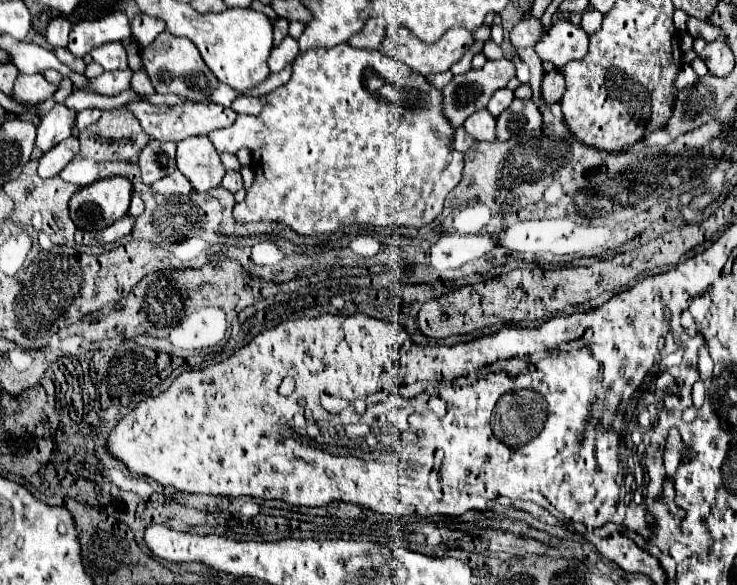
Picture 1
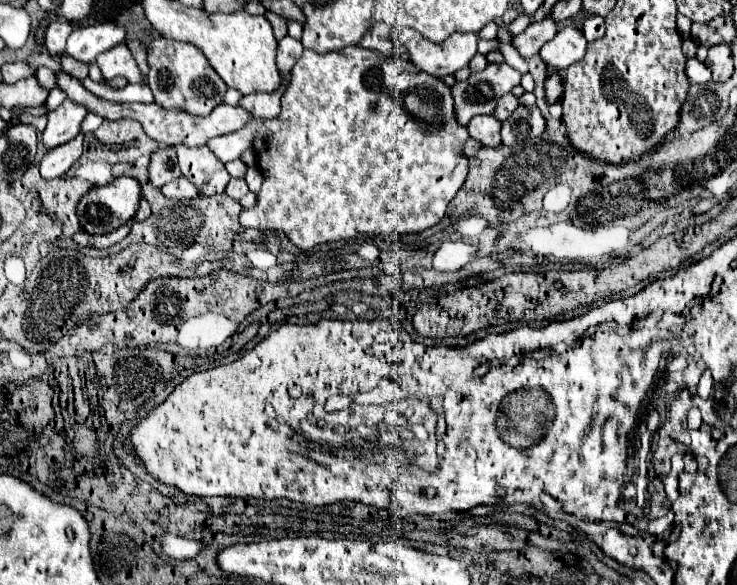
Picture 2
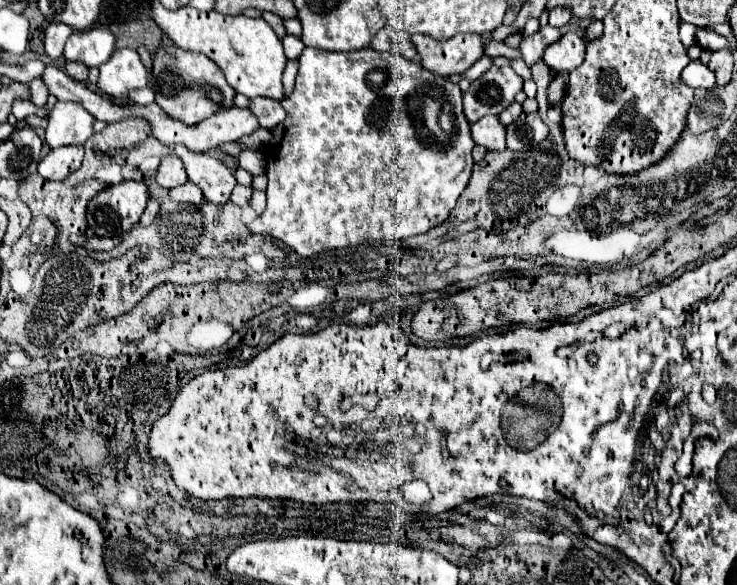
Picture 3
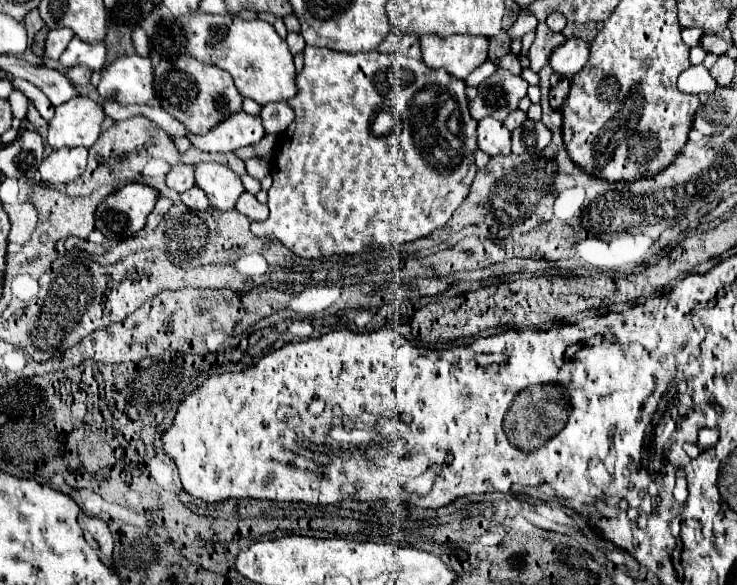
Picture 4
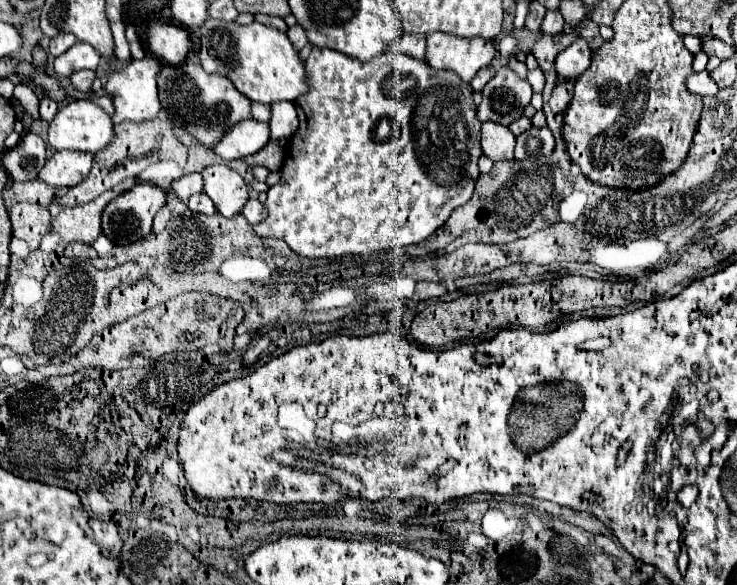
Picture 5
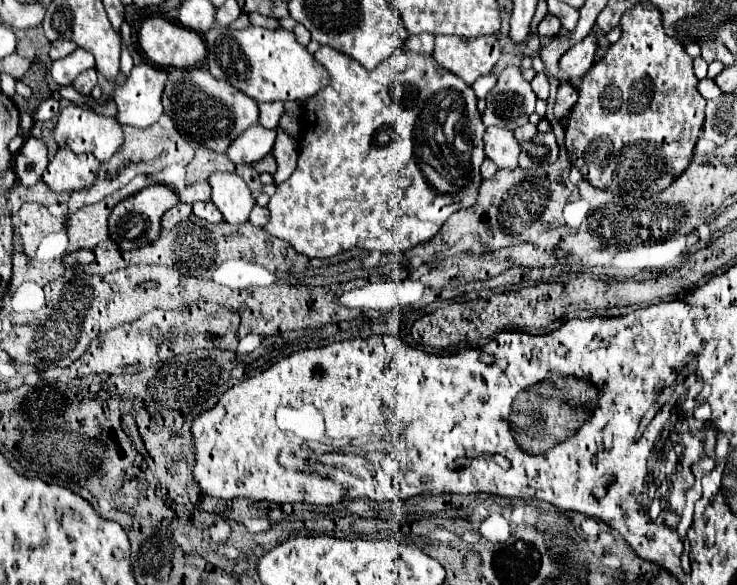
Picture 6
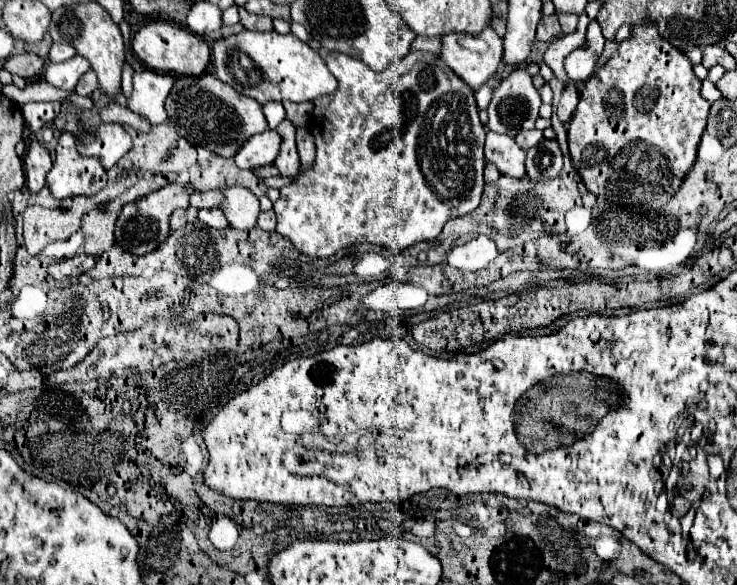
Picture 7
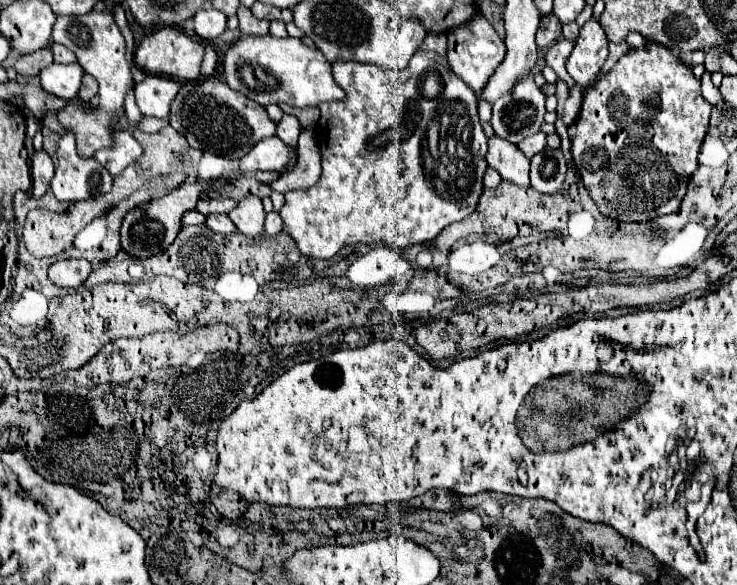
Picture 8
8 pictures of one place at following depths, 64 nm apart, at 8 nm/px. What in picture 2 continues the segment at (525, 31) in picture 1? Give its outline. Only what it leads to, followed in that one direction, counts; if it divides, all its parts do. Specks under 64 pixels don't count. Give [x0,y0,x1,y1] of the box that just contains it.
[514,18,556,58]

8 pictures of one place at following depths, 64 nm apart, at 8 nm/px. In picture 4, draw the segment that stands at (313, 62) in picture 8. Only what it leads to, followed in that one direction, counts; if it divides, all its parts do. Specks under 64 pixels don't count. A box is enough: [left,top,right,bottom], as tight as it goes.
[176,14,296,104]

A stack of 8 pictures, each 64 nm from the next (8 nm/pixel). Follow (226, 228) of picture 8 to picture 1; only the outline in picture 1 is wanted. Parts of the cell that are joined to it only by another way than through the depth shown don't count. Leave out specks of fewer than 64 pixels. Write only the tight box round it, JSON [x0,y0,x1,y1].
[152,170,192,194]

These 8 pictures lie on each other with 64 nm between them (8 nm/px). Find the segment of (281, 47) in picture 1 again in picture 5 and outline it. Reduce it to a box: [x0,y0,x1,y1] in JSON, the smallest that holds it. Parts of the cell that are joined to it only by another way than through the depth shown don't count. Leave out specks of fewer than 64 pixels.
[288,24,308,48]

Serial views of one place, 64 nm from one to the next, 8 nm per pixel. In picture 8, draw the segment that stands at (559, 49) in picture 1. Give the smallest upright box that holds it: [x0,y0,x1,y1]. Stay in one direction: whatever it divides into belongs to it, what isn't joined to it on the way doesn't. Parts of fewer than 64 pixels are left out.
[566,20,608,88]

